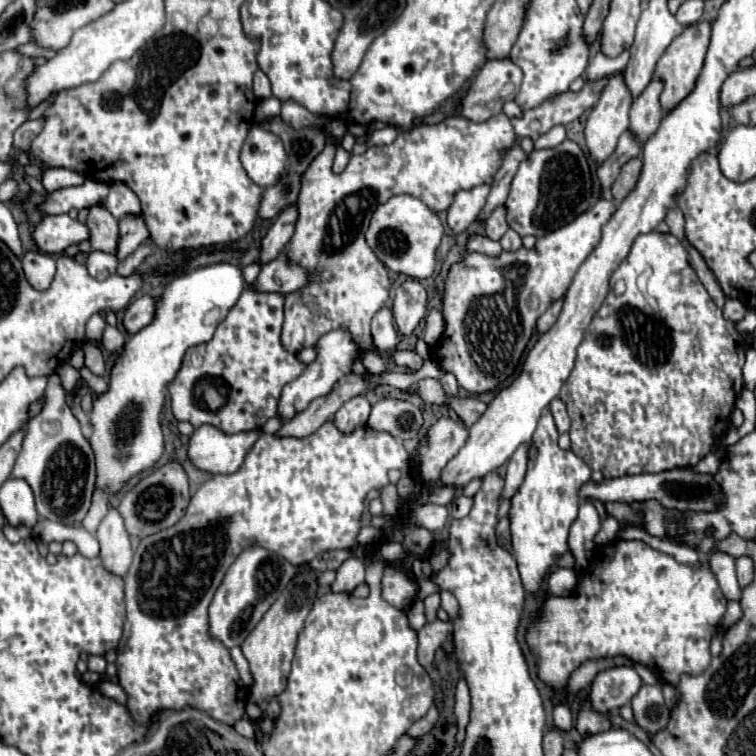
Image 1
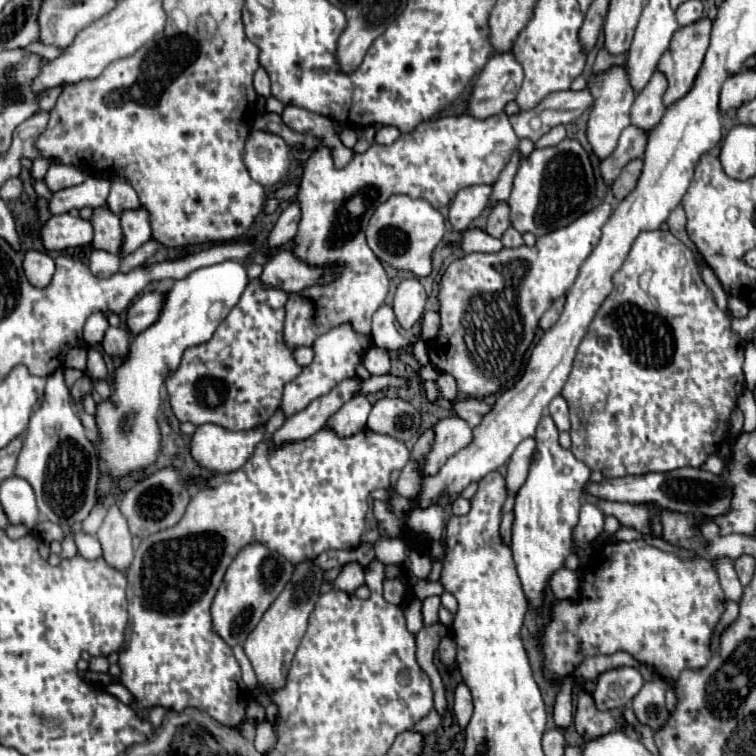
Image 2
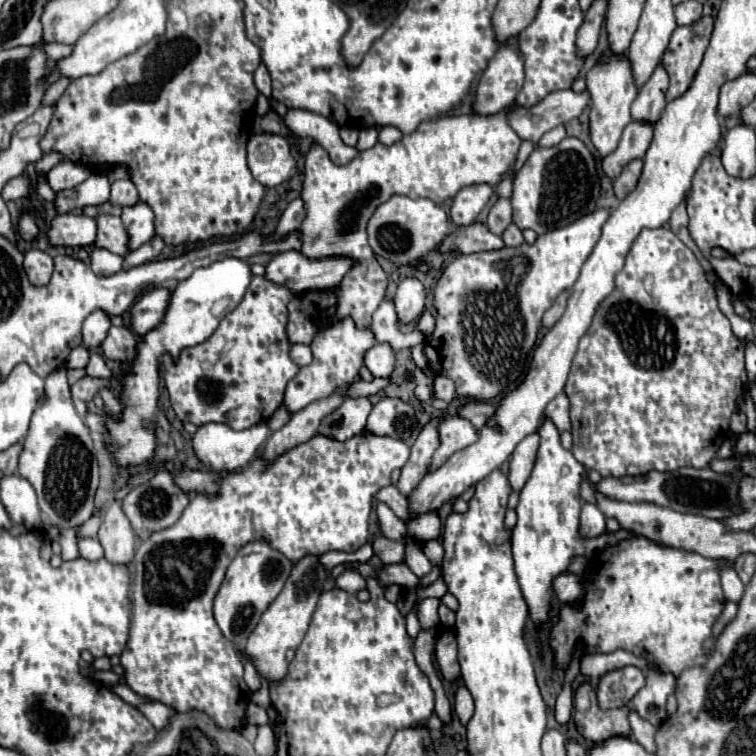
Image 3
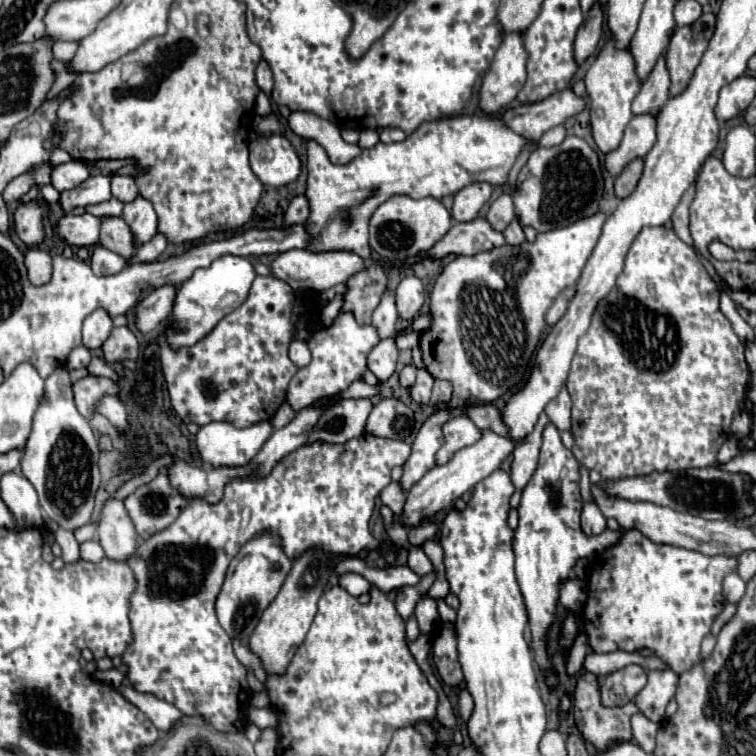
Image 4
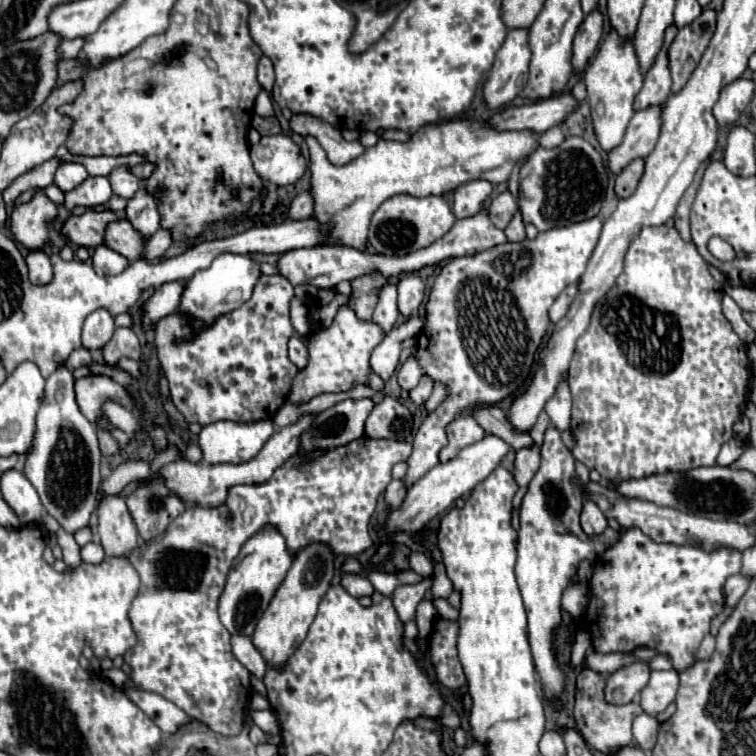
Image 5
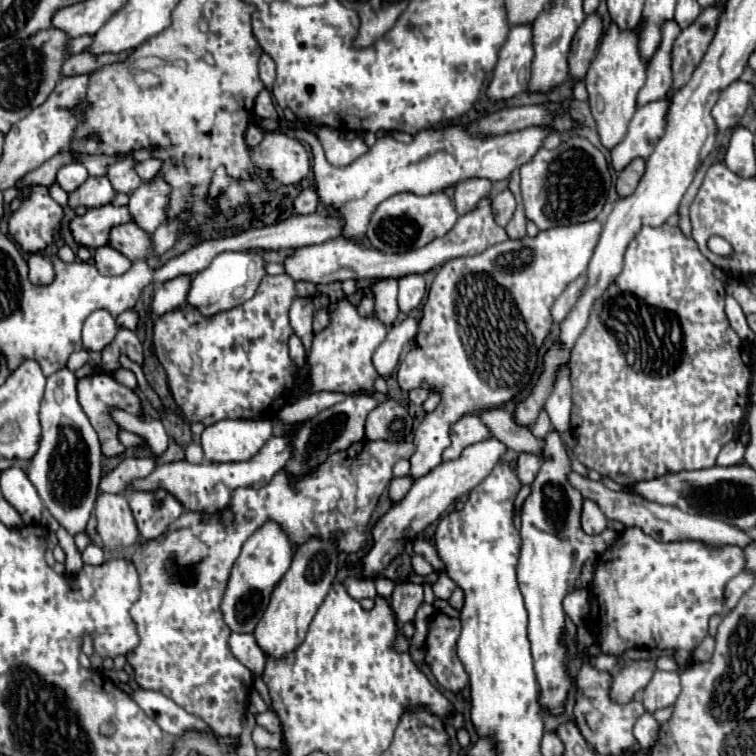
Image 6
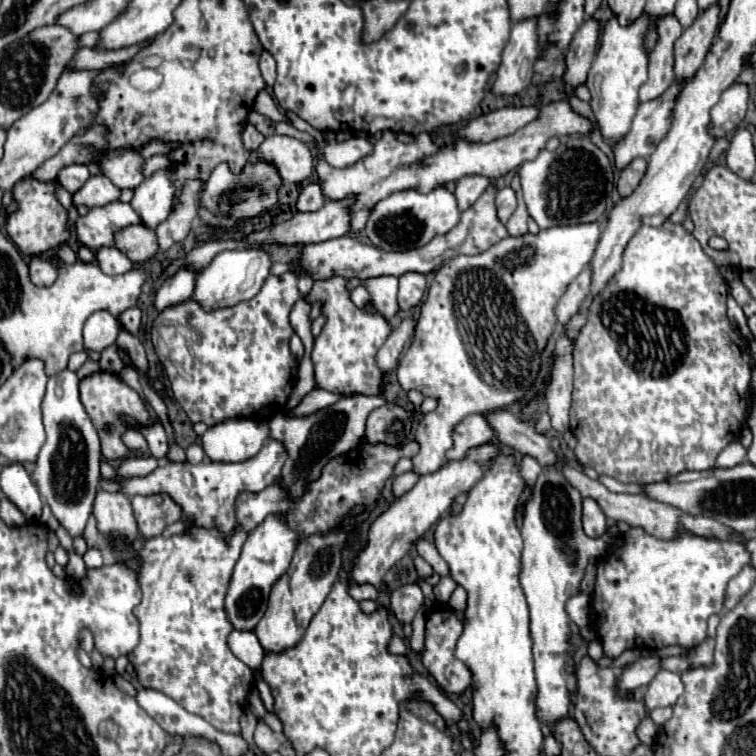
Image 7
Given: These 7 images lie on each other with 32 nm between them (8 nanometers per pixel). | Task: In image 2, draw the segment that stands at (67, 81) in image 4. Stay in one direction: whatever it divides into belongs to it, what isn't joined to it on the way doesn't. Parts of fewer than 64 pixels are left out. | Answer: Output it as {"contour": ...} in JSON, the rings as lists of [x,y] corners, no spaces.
{"contour":[[[55,87],[49,89],[39,100],[39,108],[38,111],[40,110],[51,110],[55,104],[56,101],[63,91],[63,87]]]}

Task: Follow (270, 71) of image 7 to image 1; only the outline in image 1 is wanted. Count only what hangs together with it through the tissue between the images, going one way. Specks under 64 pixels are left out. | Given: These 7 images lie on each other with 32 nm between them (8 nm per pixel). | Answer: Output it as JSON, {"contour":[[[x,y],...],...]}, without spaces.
{"contour":[[[258,70],[254,74],[254,92],[256,92],[256,98],[260,98],[260,100],[272,96],[272,92],[270,92],[270,80],[268,80],[268,76],[262,70]]]}

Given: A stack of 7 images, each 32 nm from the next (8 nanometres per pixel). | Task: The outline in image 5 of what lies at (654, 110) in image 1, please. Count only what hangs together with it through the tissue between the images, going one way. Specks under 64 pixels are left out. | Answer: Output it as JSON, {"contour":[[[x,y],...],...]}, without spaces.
{"contour":[[[674,24],[666,28],[666,32],[664,32],[664,46],[658,52],[658,56],[654,58],[652,68],[646,72],[644,88],[638,92],[638,96],[634,100],[634,110],[646,108],[650,104],[664,104],[668,100],[670,86],[672,86],[670,68],[668,68],[668,48],[670,48],[670,44],[672,44],[676,34],[678,34],[678,28]]]}

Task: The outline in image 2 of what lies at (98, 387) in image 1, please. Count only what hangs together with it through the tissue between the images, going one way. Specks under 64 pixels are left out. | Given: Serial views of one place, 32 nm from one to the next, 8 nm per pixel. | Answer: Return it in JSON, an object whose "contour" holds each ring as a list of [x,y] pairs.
{"contour":[[[96,380],[96,392],[94,392],[94,400],[100,404],[102,400],[108,400],[112,396],[110,384],[106,380]]]}

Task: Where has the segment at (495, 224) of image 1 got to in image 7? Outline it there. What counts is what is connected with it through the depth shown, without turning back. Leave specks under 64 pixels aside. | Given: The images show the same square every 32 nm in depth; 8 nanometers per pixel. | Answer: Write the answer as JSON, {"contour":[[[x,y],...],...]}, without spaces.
{"contour":[[[504,186],[500,192],[498,192],[498,198],[496,198],[496,208],[498,208],[498,216],[502,222],[506,222],[512,212],[516,210],[516,192],[510,188],[510,186]]]}

